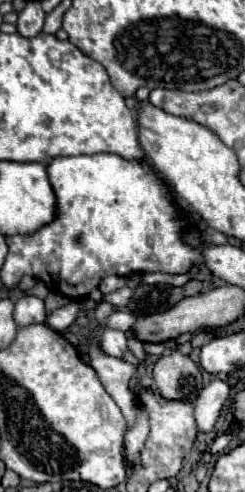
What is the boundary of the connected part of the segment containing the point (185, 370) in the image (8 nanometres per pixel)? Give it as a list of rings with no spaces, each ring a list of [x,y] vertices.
[[[175,349],[169,357],[161,357],[153,367],[153,379],[161,397],[195,403],[201,391],[199,367],[181,351]]]

